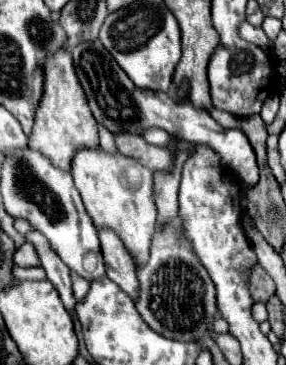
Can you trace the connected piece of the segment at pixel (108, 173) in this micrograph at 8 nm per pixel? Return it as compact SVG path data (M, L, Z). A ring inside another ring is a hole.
M79 150L73 158L71 174L95 228L113 230L133 260L139 266L145 266L151 252L157 216L157 206L153 200L153 172L121 154L109 156L103 150Z

